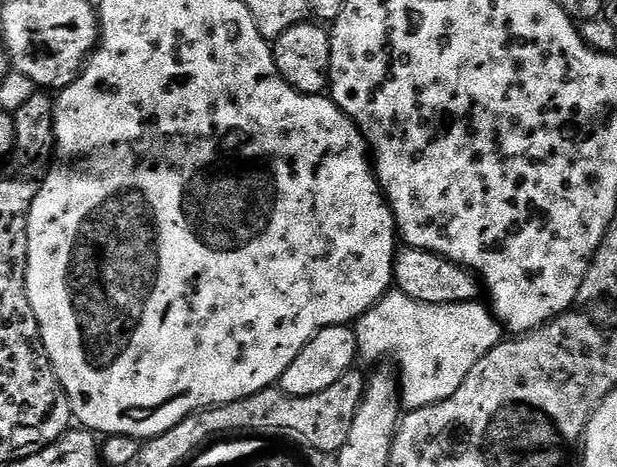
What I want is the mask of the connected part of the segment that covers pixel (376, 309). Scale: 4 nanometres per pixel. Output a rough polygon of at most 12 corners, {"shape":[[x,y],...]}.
{"shape":[[396,289],[356,320],[401,405],[435,405],[503,341],[484,302]]}

